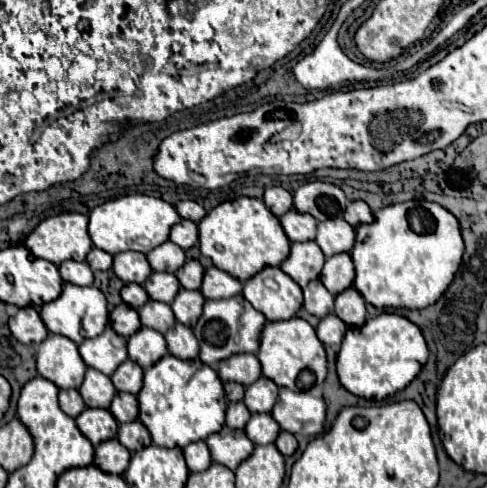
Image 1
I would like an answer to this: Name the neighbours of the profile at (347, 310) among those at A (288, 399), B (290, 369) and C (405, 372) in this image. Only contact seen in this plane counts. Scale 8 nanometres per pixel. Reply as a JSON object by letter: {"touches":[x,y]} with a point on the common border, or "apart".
{"A":"apart","B":"apart","C":{"touches":[359,325]}}

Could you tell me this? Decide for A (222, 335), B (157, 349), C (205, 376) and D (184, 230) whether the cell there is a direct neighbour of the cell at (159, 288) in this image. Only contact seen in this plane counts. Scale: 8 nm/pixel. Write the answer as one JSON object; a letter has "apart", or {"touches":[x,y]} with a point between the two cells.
{"A":"apart","B":"apart","C":"apart","D":"apart"}

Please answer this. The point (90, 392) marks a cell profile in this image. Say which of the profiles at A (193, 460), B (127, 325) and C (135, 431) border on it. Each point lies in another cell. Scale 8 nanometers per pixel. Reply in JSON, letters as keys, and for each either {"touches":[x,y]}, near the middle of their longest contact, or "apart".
{"A":"apart","B":"apart","C":"apart"}

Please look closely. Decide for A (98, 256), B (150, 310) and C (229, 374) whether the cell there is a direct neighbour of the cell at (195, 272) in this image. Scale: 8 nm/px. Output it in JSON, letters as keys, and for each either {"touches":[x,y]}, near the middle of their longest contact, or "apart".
{"A":"apart","B":"apart","C":"apart"}

